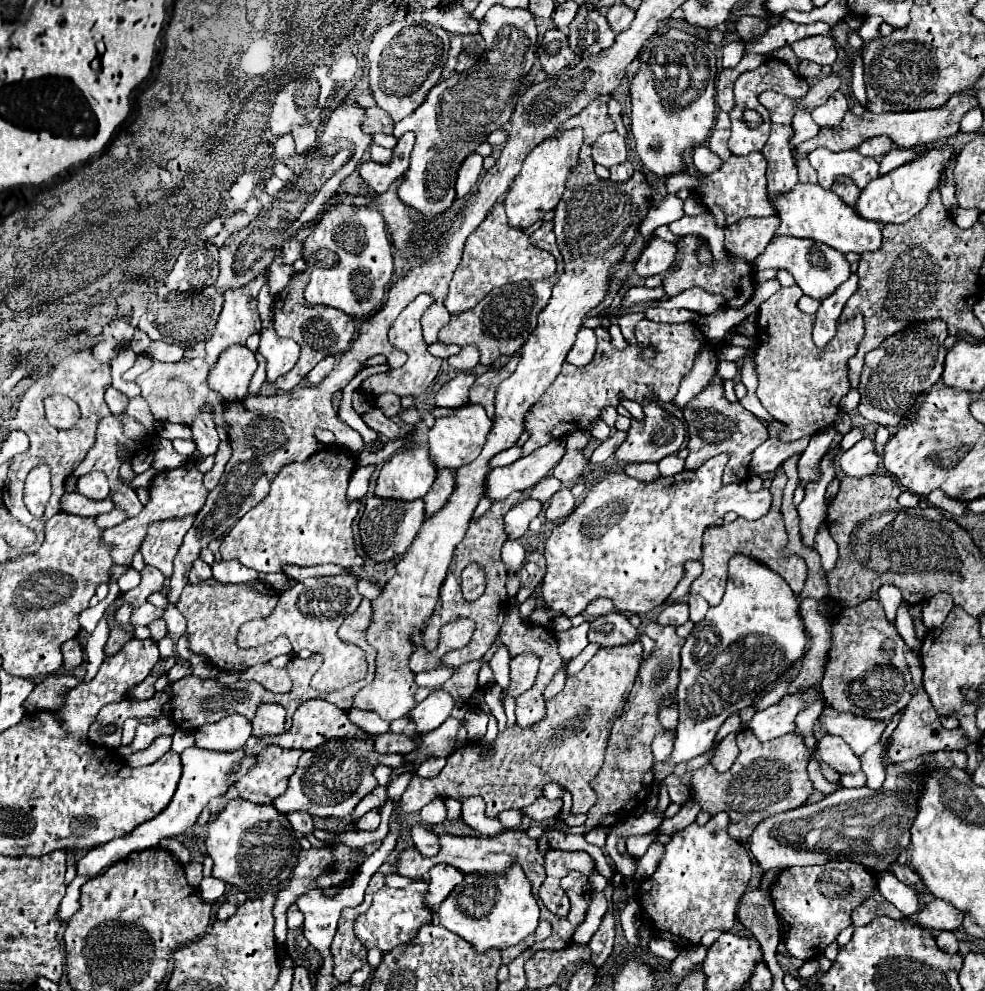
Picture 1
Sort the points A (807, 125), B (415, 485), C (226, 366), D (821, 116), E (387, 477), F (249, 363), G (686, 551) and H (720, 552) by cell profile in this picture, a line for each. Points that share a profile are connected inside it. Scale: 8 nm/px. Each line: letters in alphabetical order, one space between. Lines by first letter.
A
B E
C F
D
G
H

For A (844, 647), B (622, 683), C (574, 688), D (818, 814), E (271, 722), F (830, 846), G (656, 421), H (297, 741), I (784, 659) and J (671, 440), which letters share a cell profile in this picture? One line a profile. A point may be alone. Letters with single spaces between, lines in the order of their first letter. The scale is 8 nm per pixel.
A
B C
D F
E
G J
H
I

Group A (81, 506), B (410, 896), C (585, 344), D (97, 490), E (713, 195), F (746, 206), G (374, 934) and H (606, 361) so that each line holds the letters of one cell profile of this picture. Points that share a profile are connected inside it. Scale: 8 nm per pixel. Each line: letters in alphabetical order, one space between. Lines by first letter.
A
B G
C
D
E F
H

